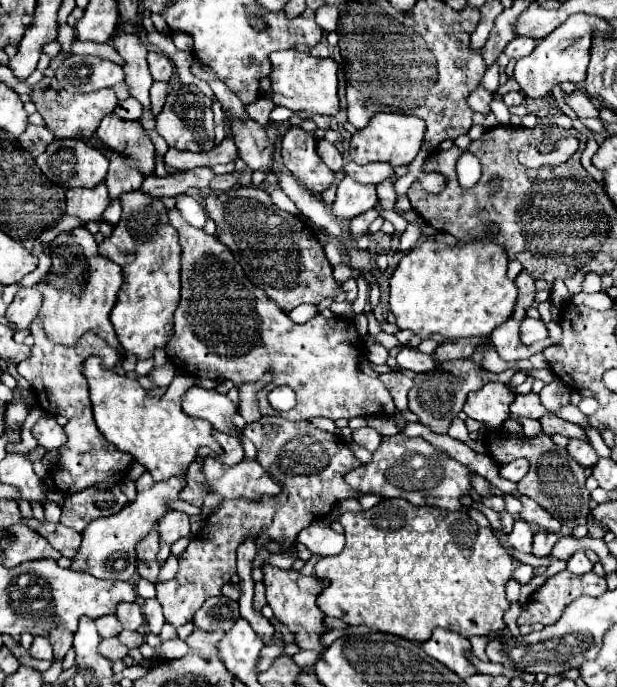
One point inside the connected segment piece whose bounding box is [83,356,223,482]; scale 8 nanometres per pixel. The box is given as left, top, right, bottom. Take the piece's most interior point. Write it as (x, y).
(155, 431)

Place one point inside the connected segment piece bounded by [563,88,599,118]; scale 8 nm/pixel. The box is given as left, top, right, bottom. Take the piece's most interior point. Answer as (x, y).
(577, 101)

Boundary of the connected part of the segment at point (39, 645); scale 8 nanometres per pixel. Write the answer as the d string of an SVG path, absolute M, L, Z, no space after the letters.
M37 636L33 640L33 646L29 650L29 654L37 660L53 660L53 652L51 652L51 644L49 644L49 638L43 638L43 636Z

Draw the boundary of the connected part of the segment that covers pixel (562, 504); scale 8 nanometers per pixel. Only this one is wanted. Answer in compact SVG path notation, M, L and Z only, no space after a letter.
M489 432L487 448L489 448L489 456L497 464L509 464L517 458L527 458L531 462L527 476L517 482L519 494L533 498L539 506L543 506L561 524L569 522L571 528L587 524L591 496L589 496L589 490L585 488L583 468L567 454L565 448L555 446L551 442L549 434L527 438L527 436L511 436L507 432Z

